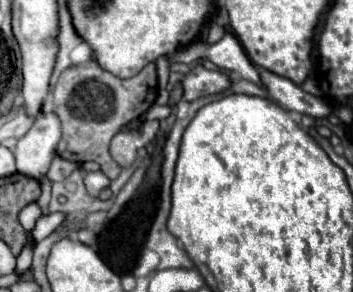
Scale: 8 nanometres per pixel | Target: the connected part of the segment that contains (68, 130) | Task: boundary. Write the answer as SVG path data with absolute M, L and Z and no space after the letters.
M89 60L81 66L67 68L53 90L53 112L57 112L63 138L59 142L57 154L71 162L93 160L101 166L101 172L115 180L121 172L121 166L109 156L111 138L131 120L143 116L143 80L145 80L145 112L155 102L157 96L157 74L155 64L147 64L141 74L129 80L117 80L117 76L105 72L95 60Z

